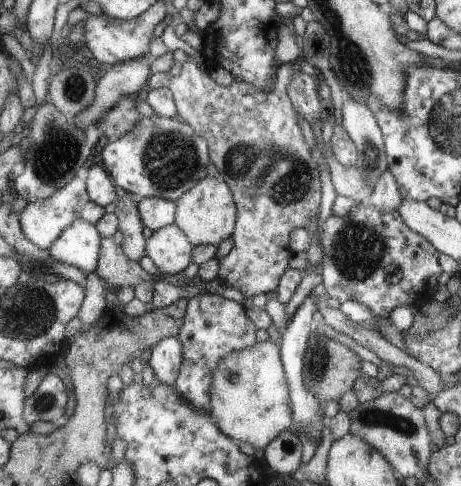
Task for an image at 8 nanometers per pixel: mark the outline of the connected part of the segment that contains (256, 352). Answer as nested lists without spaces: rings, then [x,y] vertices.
[[[270,338],[224,356],[214,373],[210,403],[210,416],[218,420],[218,428],[224,434],[260,450],[282,432],[292,429],[291,398],[282,364],[282,354]]]

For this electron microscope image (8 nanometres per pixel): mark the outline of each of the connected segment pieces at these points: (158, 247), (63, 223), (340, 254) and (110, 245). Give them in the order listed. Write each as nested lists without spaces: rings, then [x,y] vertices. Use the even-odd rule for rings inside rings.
[[[173,223],[160,231],[154,231],[146,242],[146,255],[162,274],[176,276],[190,264],[190,240],[187,234]]]
[[[86,172],[76,176],[70,184],[60,188],[52,198],[48,200],[36,200],[26,206],[21,214],[22,225],[26,235],[34,244],[38,244],[44,250],[51,250],[52,246],[64,235],[68,228],[72,227],[79,220],[100,224],[102,218],[107,216],[106,208],[98,205],[92,198],[89,190],[89,180]]]
[[[358,203],[346,216],[328,216],[324,220],[324,228],[320,234],[320,244],[323,250],[322,286],[326,295],[335,298],[339,303],[350,300],[366,306],[372,316],[389,318],[394,308],[409,306],[413,309],[425,306],[434,299],[438,288],[438,276],[442,272],[438,256],[441,253],[426,237],[413,232],[397,210],[383,212],[369,203]]]
[[[114,236],[103,240],[101,262],[96,272],[100,278],[114,288],[136,287],[140,282],[153,281],[153,276],[126,254]]]

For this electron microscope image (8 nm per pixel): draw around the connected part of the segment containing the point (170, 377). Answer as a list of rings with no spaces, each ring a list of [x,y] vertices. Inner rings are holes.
[[[170,336],[160,340],[153,347],[150,366],[154,368],[156,377],[166,384],[175,384],[182,371],[184,346],[179,336]]]

